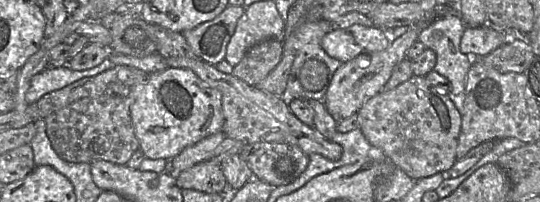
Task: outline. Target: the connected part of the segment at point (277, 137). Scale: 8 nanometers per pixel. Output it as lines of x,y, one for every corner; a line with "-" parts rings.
168,57
170,68
192,70
208,86
215,88
222,95
224,116
223,132
226,137
249,144
260,142
288,143
300,147
307,154
320,154
336,161
342,156
343,148
324,138
314,127
300,121
289,109
288,97
267,93
257,86
250,86
233,74
225,74
215,66
199,58

